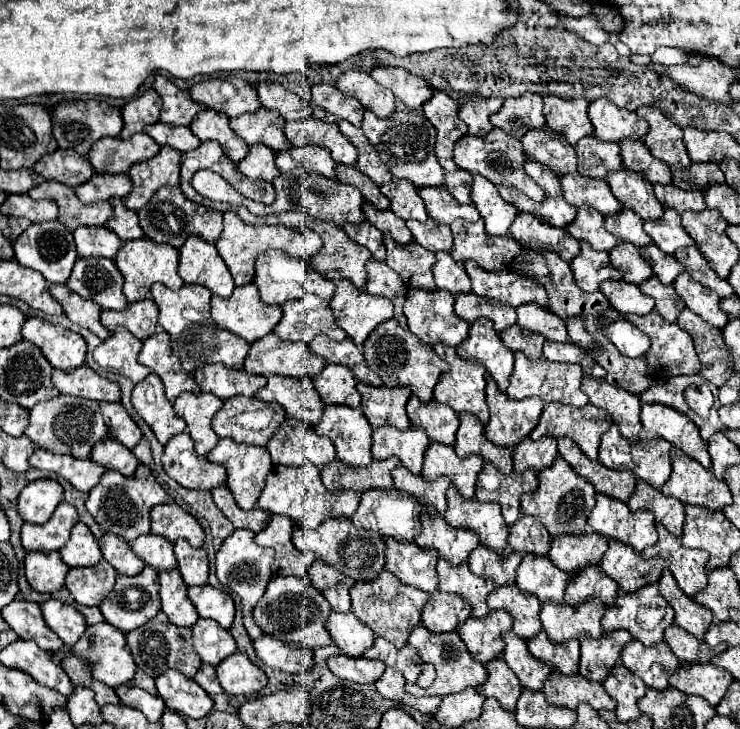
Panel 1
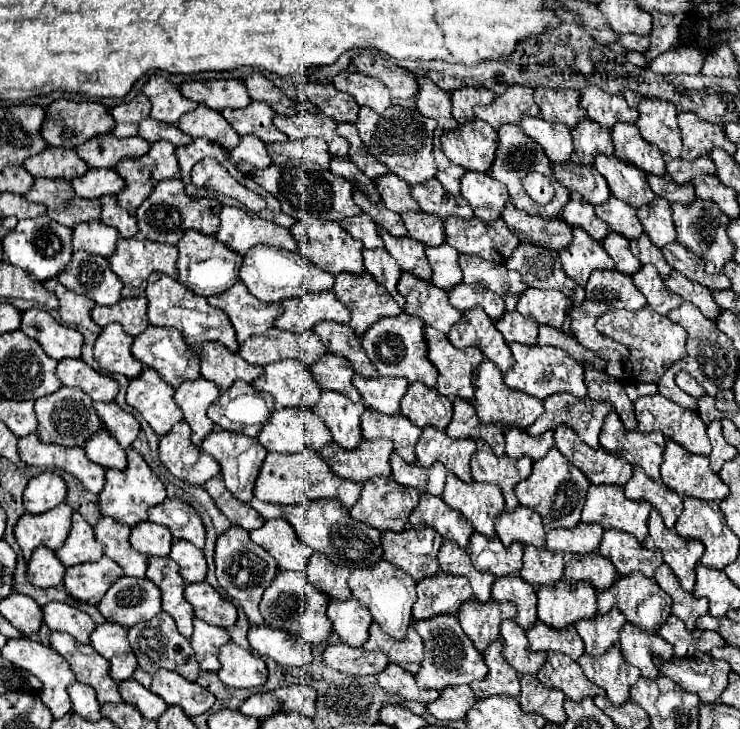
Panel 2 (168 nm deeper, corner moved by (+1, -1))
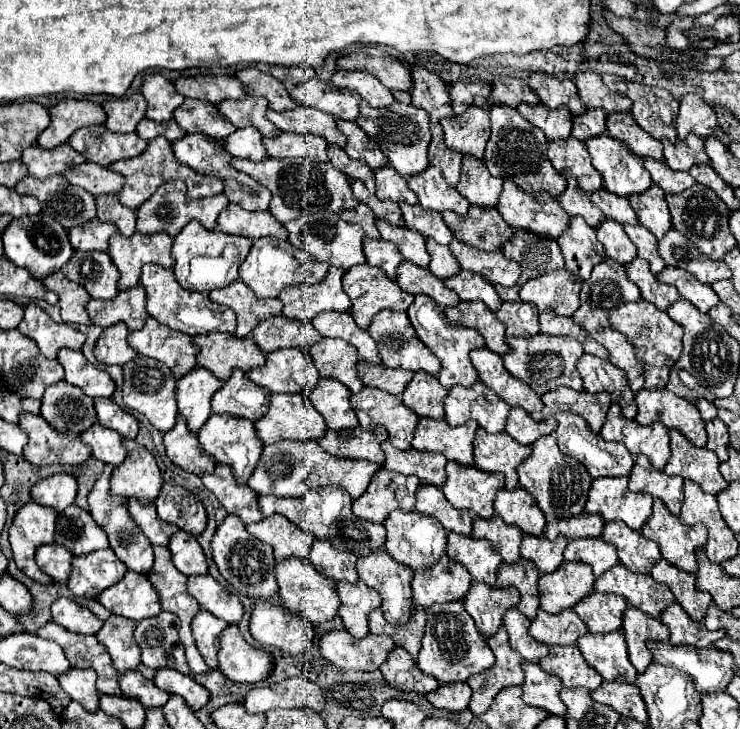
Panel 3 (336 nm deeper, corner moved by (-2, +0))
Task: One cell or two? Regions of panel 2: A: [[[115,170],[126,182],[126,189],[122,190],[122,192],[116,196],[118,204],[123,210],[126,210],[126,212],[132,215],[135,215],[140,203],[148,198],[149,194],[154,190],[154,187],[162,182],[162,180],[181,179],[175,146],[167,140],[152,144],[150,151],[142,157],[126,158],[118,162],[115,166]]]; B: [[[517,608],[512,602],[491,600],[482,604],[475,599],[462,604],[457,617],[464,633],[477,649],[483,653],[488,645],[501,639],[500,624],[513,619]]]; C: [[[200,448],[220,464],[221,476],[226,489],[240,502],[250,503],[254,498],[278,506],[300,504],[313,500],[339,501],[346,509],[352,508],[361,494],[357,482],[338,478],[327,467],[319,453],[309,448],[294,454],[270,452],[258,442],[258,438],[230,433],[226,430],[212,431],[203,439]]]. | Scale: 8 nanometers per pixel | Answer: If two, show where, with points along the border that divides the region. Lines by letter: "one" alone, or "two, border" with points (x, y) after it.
A: one
B: one
C: two, border (269, 453), (261, 465), (260, 473), (254, 485), (253, 495), (255, 497)

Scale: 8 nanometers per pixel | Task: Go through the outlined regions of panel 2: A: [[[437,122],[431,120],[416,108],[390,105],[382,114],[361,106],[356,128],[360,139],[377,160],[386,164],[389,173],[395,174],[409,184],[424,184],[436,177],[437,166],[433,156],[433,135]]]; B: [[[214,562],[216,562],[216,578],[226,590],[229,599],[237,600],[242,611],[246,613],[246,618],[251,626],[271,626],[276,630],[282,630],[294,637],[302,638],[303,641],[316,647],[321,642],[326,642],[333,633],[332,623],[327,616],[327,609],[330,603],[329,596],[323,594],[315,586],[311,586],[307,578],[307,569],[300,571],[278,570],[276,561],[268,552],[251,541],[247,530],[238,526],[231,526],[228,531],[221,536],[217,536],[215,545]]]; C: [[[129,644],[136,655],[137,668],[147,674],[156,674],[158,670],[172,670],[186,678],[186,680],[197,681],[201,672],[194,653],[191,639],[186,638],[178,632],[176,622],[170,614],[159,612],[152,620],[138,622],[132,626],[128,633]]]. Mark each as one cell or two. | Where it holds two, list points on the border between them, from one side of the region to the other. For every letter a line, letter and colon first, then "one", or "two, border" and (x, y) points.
A: one
B: two, border (279, 570), (263, 592), (258, 604), (261, 618), (265, 624)
C: one

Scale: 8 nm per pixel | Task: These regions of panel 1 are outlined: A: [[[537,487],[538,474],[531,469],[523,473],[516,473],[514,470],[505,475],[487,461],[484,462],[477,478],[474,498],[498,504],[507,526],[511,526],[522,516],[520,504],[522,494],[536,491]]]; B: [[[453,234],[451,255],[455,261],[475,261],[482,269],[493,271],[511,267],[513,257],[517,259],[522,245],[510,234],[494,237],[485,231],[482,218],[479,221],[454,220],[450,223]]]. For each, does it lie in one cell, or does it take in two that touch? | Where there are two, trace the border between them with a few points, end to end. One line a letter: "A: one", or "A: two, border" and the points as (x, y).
A: one
B: one

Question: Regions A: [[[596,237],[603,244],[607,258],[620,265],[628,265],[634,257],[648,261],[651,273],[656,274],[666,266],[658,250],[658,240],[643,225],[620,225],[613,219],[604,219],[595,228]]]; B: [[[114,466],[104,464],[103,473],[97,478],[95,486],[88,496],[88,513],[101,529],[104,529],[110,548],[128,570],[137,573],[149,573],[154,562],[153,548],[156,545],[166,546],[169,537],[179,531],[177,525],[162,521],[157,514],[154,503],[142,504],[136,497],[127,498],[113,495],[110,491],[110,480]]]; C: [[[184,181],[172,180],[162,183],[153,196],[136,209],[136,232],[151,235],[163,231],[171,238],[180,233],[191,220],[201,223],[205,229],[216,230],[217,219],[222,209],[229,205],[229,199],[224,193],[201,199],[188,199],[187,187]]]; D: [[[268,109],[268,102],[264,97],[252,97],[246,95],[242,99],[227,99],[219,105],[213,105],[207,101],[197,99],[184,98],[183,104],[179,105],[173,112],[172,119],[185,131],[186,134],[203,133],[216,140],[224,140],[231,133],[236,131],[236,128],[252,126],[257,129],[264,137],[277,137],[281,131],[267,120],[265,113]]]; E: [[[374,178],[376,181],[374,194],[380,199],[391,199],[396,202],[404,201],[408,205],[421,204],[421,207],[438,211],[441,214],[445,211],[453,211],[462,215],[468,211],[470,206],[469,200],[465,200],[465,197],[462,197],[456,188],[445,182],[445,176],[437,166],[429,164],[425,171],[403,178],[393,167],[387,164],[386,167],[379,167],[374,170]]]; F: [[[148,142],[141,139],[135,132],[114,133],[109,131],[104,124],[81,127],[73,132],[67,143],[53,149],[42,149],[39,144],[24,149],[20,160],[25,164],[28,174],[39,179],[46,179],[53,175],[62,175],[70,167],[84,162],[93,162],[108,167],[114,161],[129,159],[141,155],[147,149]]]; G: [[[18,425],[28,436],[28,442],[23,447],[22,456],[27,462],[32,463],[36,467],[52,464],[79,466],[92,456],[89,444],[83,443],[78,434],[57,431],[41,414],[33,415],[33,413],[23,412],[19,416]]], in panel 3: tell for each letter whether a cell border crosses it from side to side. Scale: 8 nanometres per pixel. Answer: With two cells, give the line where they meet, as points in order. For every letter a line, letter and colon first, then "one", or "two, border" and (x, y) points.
A: two, border (623, 226), (622, 229), (634, 244), (637, 255)
B: two, border (128, 498), (127, 510), (130, 517), (153, 546)
C: one
D: two, border (216, 106), (216, 109), (236, 127)
E: two, border (406, 178), (406, 183), (416, 194), (418, 203)
F: two, border (66, 143), (74, 148), (86, 161)
G: one

